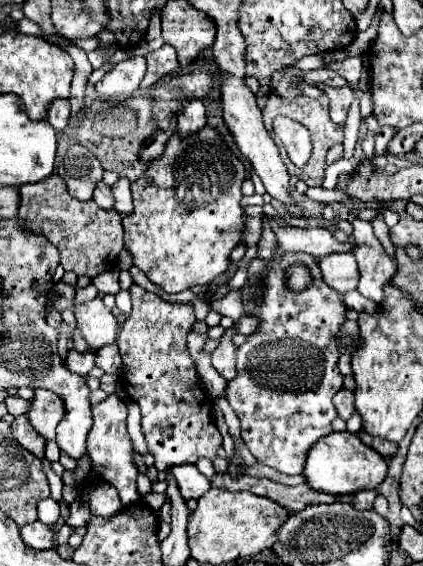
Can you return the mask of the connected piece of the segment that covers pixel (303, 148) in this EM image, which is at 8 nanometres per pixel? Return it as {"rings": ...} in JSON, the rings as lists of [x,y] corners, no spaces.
{"rings":[[[276,116],[272,132],[286,146],[286,152],[288,152],[292,164],[298,168],[304,168],[308,164],[308,158],[312,152],[308,128],[304,128],[300,122],[294,122],[288,116]]]}

